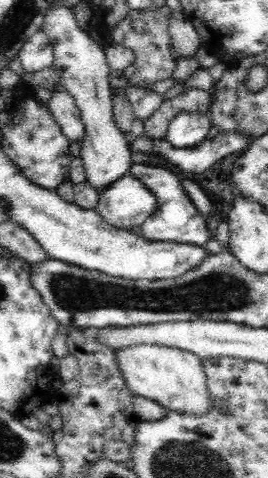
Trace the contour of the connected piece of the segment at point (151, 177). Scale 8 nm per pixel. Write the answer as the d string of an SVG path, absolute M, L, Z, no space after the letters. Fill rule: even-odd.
M133 163L129 172L146 185L154 193L155 200L157 200L155 211L147 217L147 220L141 226L144 239L204 246L206 242L209 242L209 239L216 238L216 236L211 236L208 223L205 221L207 216L203 216L195 207L176 174L171 174L168 169L145 165L144 163Z

